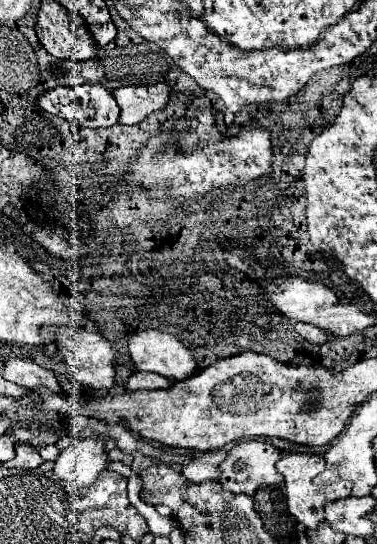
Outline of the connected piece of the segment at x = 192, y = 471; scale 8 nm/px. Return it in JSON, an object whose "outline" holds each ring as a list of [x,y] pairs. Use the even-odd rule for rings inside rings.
{"outline":[[[210,451],[210,453],[200,453],[196,459],[192,459],[186,467],[182,467],[182,475],[190,483],[202,483],[206,479],[218,481],[220,477],[220,461],[226,457],[226,451]]]}

